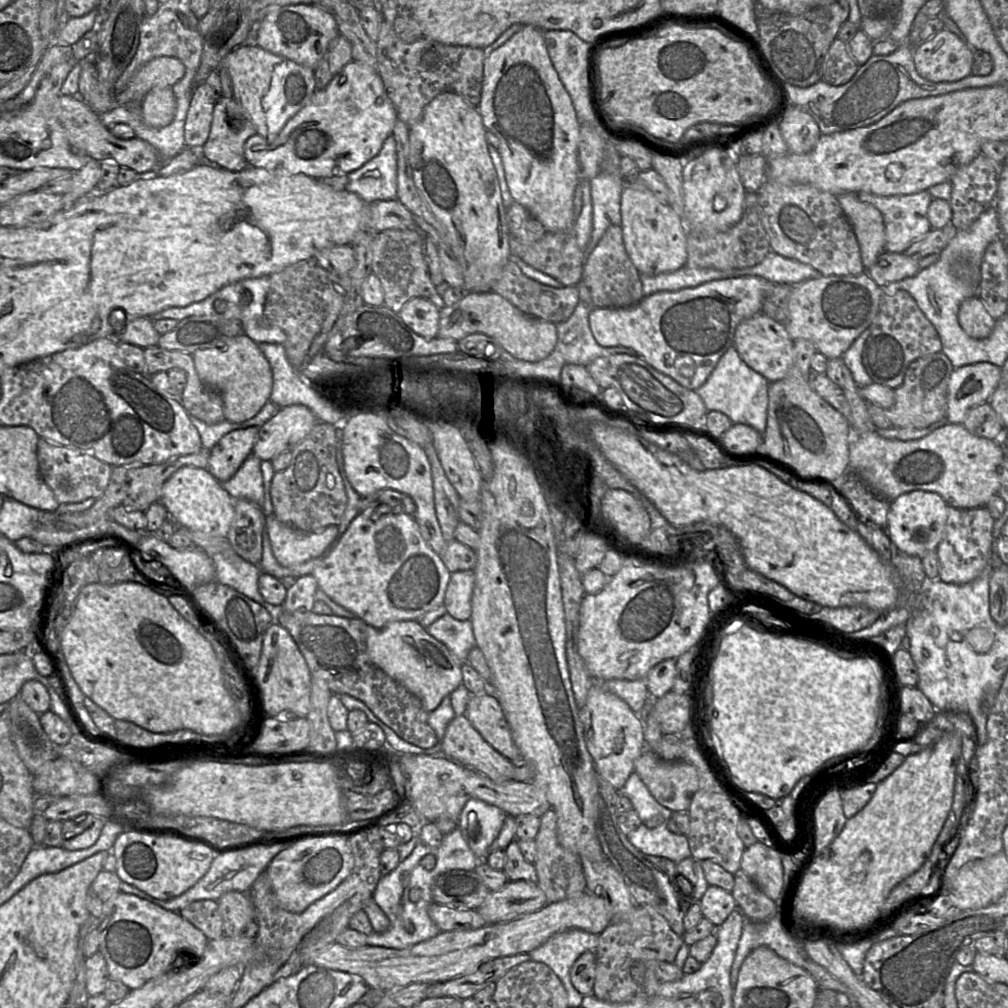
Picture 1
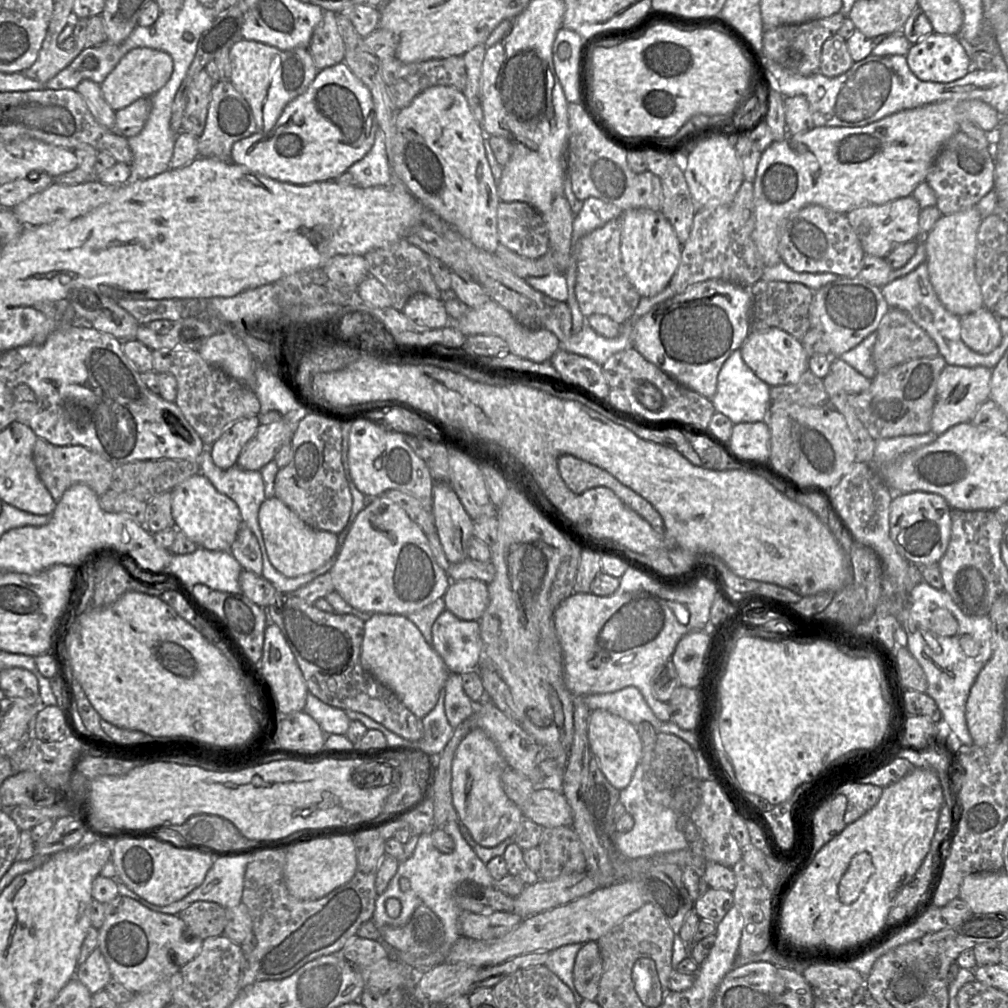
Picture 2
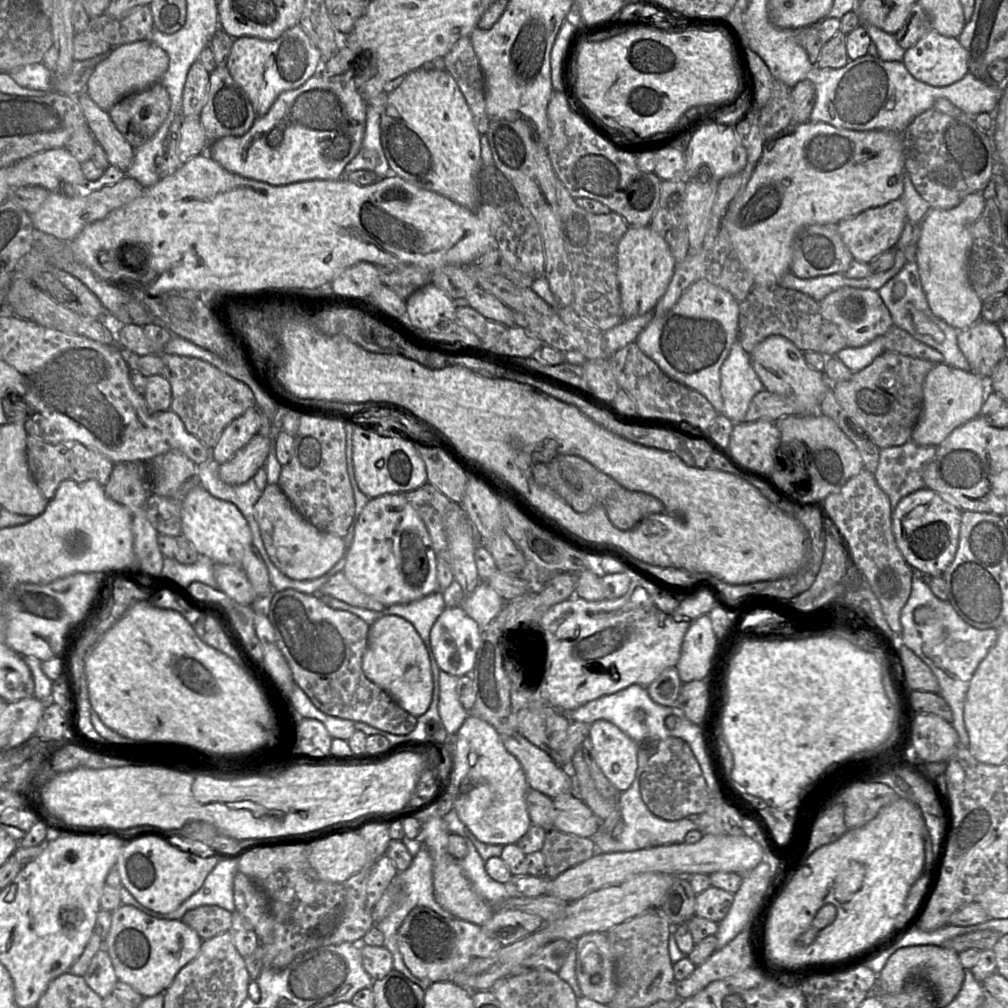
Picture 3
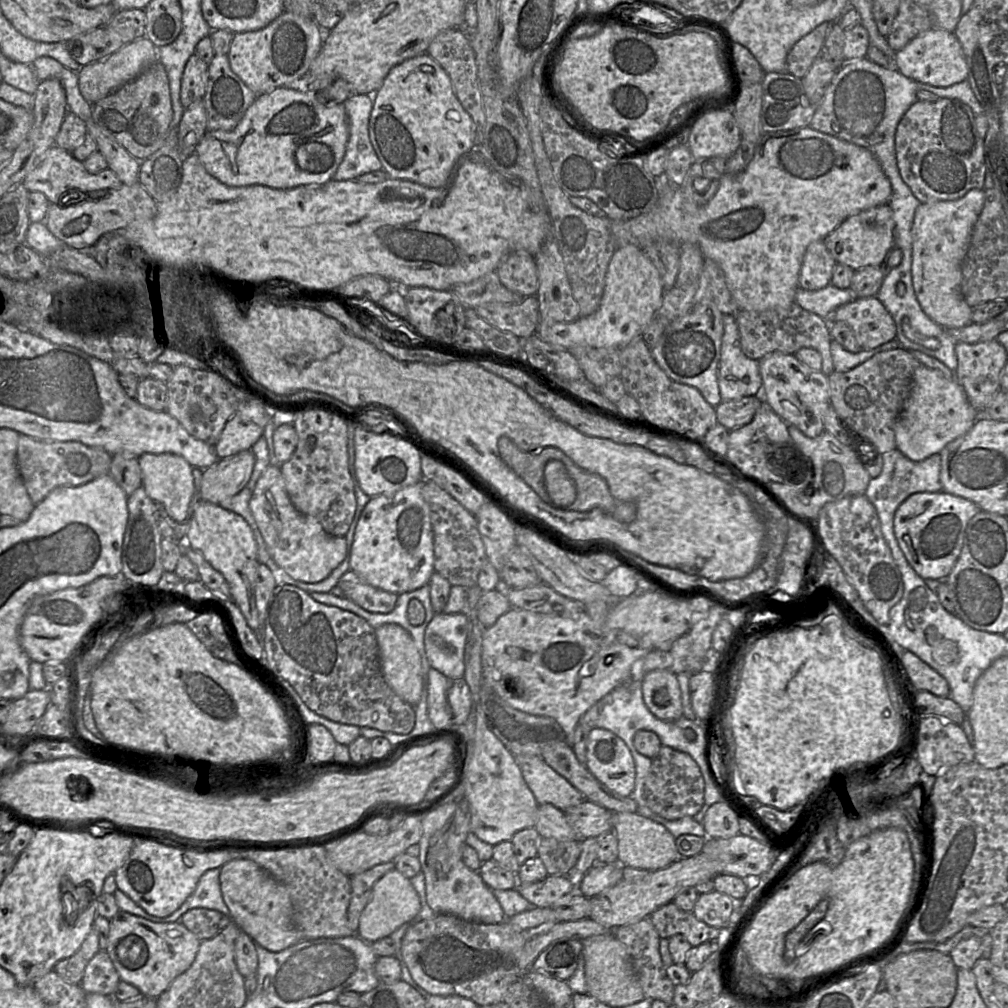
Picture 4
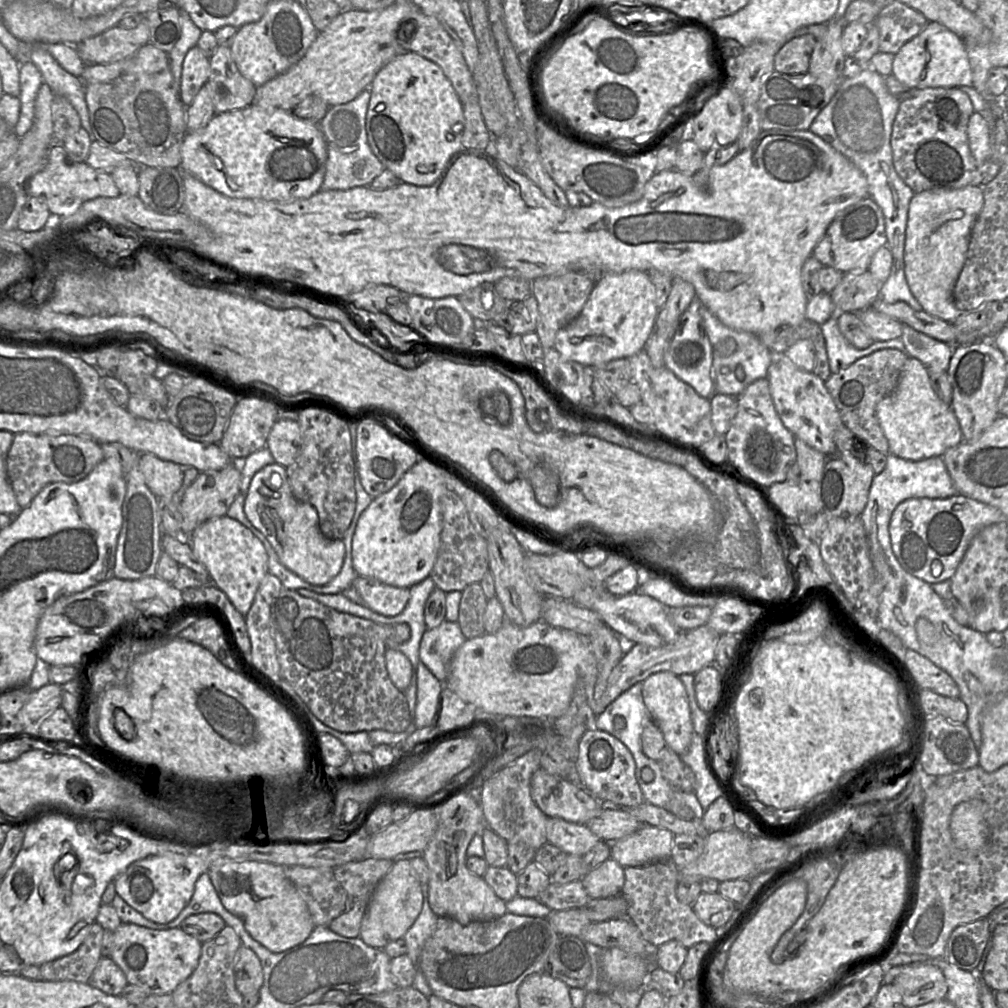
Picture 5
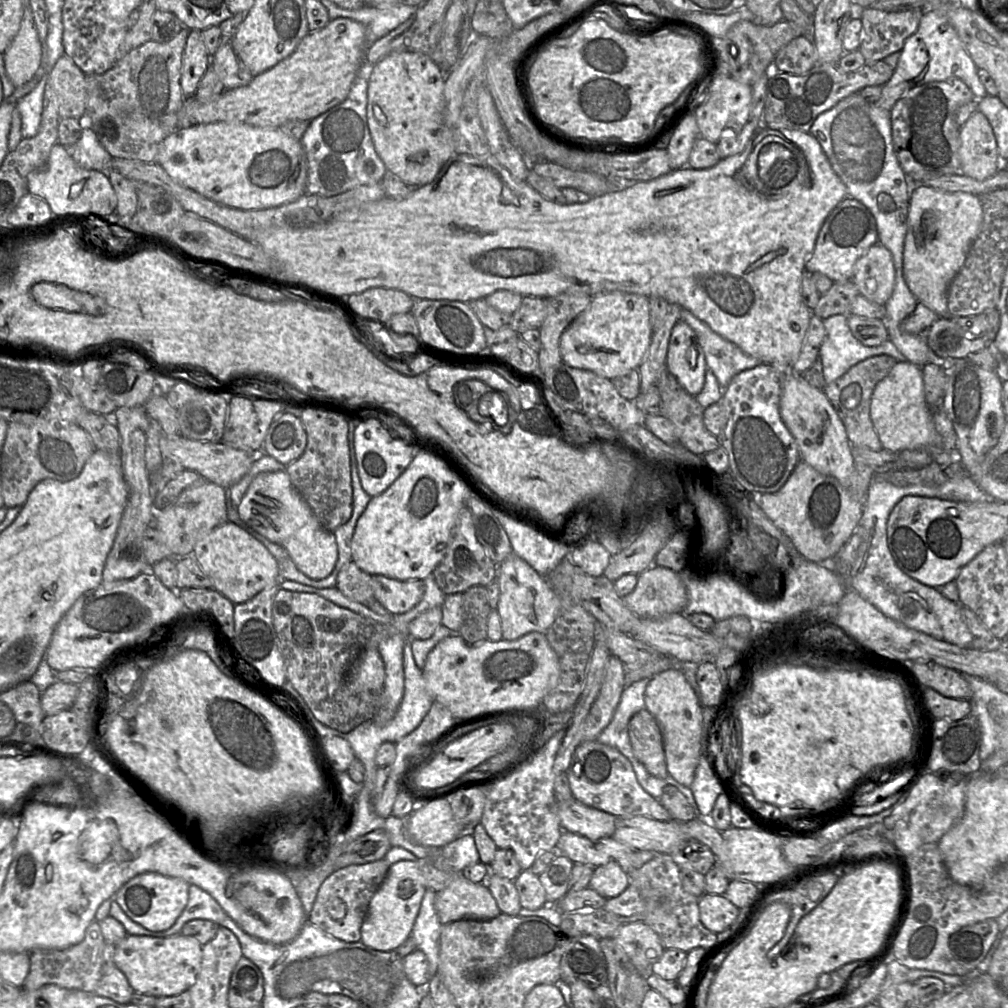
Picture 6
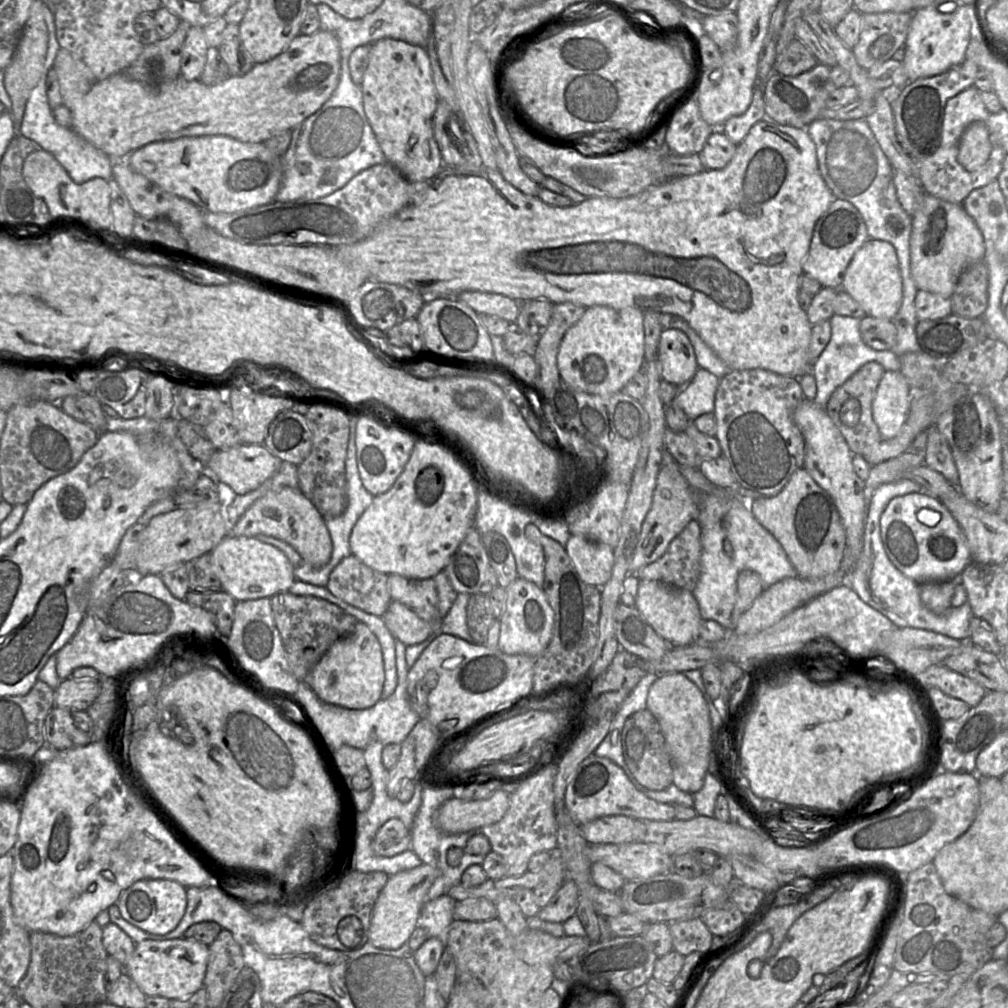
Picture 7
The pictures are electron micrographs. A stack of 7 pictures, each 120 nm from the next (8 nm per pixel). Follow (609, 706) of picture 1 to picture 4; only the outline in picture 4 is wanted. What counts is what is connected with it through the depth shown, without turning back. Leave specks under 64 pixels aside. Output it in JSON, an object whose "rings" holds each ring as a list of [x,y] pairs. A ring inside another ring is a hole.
{"rings":[[[591,728],[586,757],[586,768],[600,783],[621,796],[631,795],[635,788],[635,763],[620,737],[603,728]]]}

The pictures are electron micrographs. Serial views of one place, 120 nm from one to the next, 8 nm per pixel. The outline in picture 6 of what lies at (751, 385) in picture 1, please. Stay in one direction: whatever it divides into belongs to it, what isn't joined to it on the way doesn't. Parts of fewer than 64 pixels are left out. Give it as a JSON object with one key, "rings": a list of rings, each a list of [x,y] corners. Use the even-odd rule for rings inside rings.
{"rings":[[[682,308],[680,320],[696,333],[705,354],[706,365],[723,390],[738,373],[762,364],[759,359],[746,354],[737,345],[714,332],[689,310]]]}

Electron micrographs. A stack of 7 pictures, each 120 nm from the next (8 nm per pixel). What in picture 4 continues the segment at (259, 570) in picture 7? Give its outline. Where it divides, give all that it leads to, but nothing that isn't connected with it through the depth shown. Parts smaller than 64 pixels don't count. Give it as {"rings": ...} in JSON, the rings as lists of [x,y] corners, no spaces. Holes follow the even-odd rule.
{"rings":[[[200,501],[194,510],[185,544],[199,552],[215,570],[224,576],[229,585],[232,600],[241,610],[248,626],[258,634],[263,646],[263,629],[260,629],[255,604],[255,584],[259,566],[257,544],[253,531],[244,518],[217,504]]]}

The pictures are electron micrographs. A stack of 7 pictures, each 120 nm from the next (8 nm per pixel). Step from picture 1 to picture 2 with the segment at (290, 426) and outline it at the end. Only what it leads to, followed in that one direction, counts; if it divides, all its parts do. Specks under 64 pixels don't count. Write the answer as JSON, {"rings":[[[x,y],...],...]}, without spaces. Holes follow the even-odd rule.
{"rings":[[[283,419],[260,424],[240,453],[236,466],[246,471],[260,471],[284,444],[291,443],[292,437],[293,430]]]}

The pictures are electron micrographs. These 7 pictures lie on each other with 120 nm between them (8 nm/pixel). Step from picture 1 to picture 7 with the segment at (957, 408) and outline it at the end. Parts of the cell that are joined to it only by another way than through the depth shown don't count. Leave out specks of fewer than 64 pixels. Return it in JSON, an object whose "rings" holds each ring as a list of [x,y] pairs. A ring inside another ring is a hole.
{"rings":[[[885,371],[872,402],[873,419],[882,439],[891,439],[902,429],[910,409],[910,388],[904,375]]]}

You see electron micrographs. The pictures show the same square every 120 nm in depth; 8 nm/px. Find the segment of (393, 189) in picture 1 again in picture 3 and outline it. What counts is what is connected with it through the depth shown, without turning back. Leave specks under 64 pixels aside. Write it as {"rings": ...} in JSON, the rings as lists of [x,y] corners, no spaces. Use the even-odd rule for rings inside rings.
{"rings":[[[367,106],[362,146],[359,153],[345,166],[344,175],[356,170],[372,171],[378,179],[391,174],[381,146],[380,113],[374,107]]]}

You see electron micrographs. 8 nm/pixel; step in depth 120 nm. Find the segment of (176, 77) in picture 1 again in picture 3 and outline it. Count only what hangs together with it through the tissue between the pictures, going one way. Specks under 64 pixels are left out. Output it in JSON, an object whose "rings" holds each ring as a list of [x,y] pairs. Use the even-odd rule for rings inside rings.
{"rings":[[[144,39],[130,44],[122,44],[112,48],[95,67],[85,91],[101,109],[109,111],[126,96],[143,91],[160,82],[168,66],[168,54],[153,42]]]}

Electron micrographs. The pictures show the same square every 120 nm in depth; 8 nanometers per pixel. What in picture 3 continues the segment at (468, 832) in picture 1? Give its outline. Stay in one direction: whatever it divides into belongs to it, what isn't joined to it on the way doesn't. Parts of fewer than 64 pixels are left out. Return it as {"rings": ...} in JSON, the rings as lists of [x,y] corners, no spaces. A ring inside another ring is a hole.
{"rings":[[[469,714],[455,734],[453,773],[447,792],[461,822],[482,843],[516,844],[532,825],[526,804],[529,789],[520,763],[506,750],[498,732]]]}

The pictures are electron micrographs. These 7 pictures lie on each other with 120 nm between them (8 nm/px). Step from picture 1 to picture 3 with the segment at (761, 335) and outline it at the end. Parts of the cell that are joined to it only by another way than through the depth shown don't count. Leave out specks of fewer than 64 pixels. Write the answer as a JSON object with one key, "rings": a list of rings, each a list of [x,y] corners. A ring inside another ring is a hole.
{"rings":[[[772,335],[760,342],[750,354],[753,369],[764,386],[764,390],[782,396],[794,396],[803,404],[801,415],[821,415],[820,401],[830,384],[824,372],[810,367],[803,352],[790,340]]]}

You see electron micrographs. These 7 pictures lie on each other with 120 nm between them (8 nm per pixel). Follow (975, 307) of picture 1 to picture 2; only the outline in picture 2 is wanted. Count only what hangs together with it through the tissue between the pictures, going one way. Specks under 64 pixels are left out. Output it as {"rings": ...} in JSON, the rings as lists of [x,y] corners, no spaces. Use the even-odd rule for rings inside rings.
{"rings":[[[985,307],[960,317],[960,335],[967,347],[981,355],[995,350],[1003,338],[999,318]]]}

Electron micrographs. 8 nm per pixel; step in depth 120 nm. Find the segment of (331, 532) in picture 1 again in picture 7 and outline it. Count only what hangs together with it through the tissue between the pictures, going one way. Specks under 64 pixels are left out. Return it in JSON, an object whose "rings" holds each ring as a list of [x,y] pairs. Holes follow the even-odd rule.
{"rings":[[[284,487],[257,499],[240,517],[231,534],[245,537],[262,534],[282,540],[291,545],[304,562],[316,568],[326,565],[333,551],[323,516],[299,488]]]}

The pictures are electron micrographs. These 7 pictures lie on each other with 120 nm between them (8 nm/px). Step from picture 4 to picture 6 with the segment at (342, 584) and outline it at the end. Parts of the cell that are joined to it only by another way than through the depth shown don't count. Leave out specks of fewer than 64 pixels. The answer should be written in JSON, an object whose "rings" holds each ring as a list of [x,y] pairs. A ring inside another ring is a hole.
{"rings":[[[382,575],[372,576],[374,597],[391,614],[402,614],[413,609],[423,598],[422,580],[399,581]]]}

